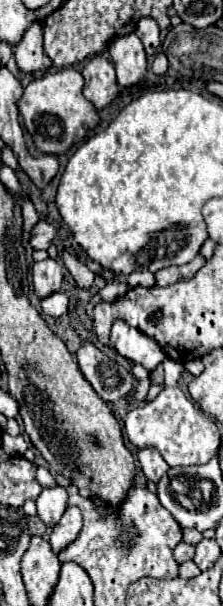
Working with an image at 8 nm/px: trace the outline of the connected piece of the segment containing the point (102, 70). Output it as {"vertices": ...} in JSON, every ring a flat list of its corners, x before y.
{"vertices":[[93,56,85,68,83,68,83,78,85,78,85,88,83,94,85,98,97,108,105,108,117,94,117,78,115,78,115,68,113,64,103,58,103,56]]}

